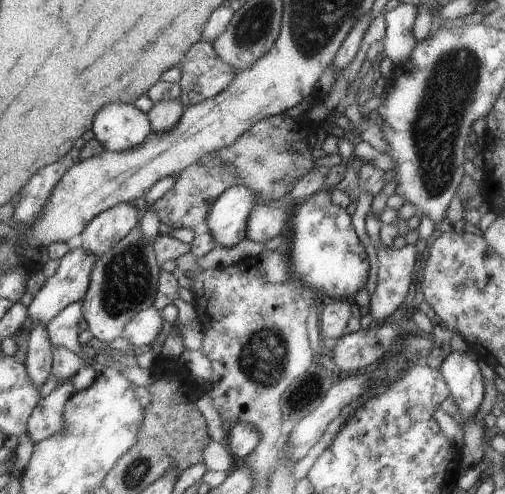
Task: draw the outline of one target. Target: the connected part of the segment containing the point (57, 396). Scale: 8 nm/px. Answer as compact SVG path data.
M66 380L58 383L50 395L38 400L27 421L27 436L32 444L63 430L63 407L76 391L77 387Z

